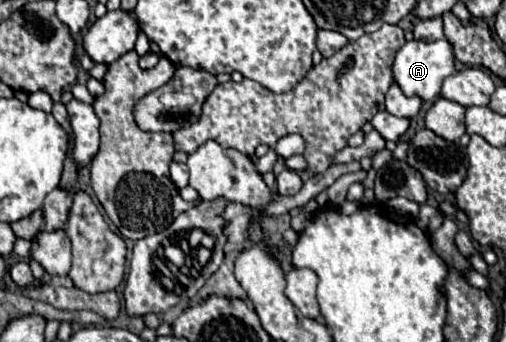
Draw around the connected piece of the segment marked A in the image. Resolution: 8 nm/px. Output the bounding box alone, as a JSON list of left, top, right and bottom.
[393,38,455,102]

